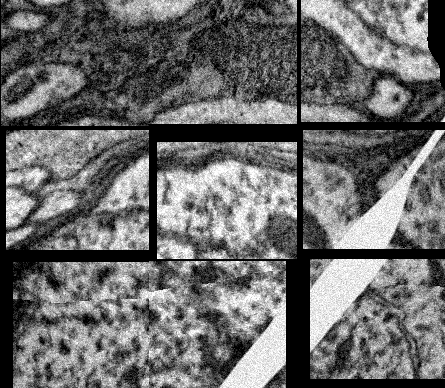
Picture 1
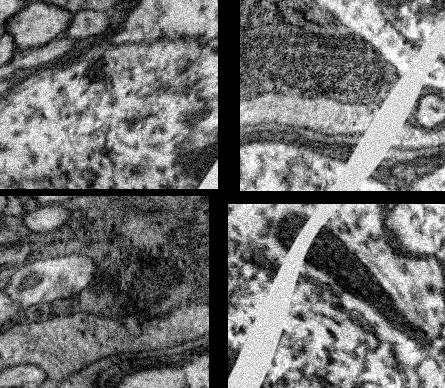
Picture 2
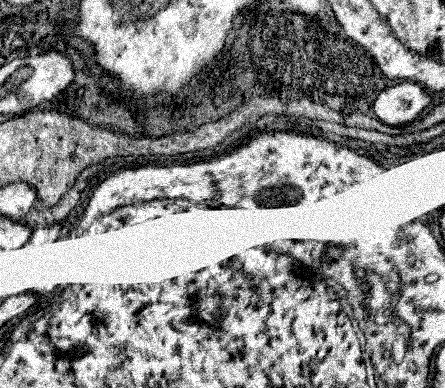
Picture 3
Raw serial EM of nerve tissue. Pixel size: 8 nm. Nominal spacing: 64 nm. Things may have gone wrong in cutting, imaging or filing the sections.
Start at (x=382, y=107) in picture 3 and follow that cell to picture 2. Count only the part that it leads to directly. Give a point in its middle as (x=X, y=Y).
(x=433, y=111)

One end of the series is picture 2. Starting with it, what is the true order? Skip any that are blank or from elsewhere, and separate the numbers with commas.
2, 1, 3

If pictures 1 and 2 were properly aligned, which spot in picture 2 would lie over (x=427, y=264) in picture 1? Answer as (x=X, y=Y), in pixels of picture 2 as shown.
(x=443, y=277)

